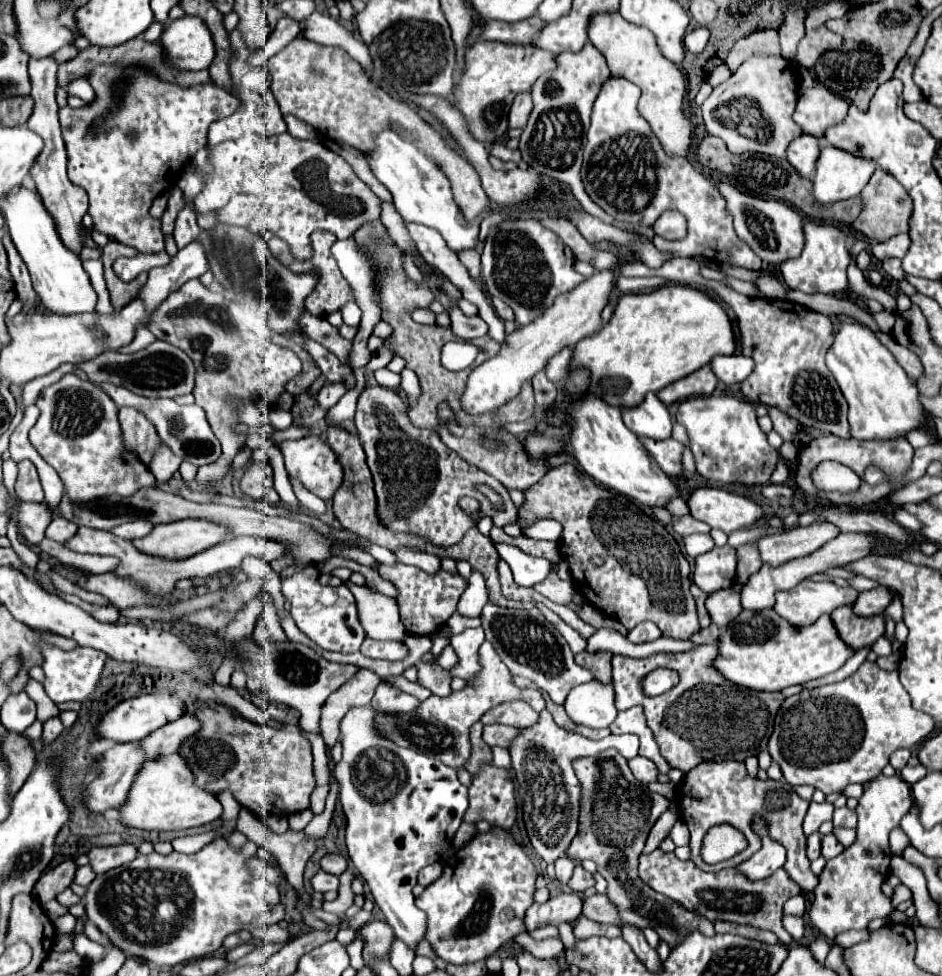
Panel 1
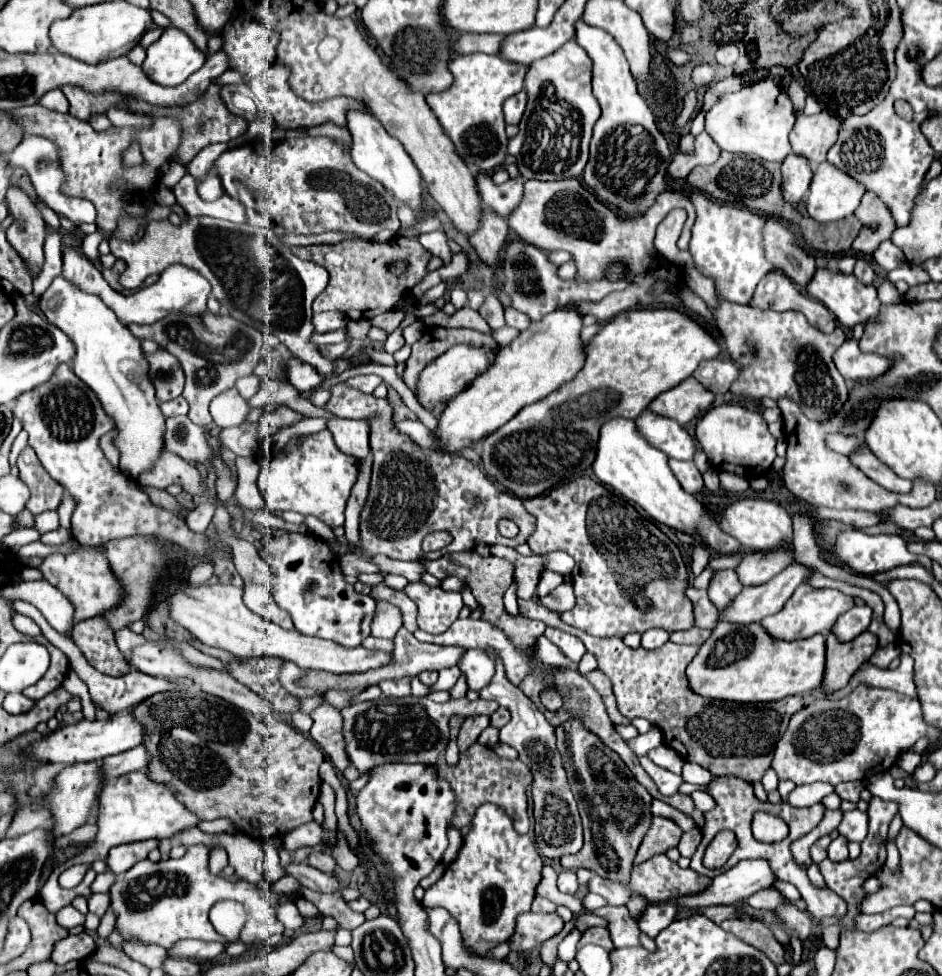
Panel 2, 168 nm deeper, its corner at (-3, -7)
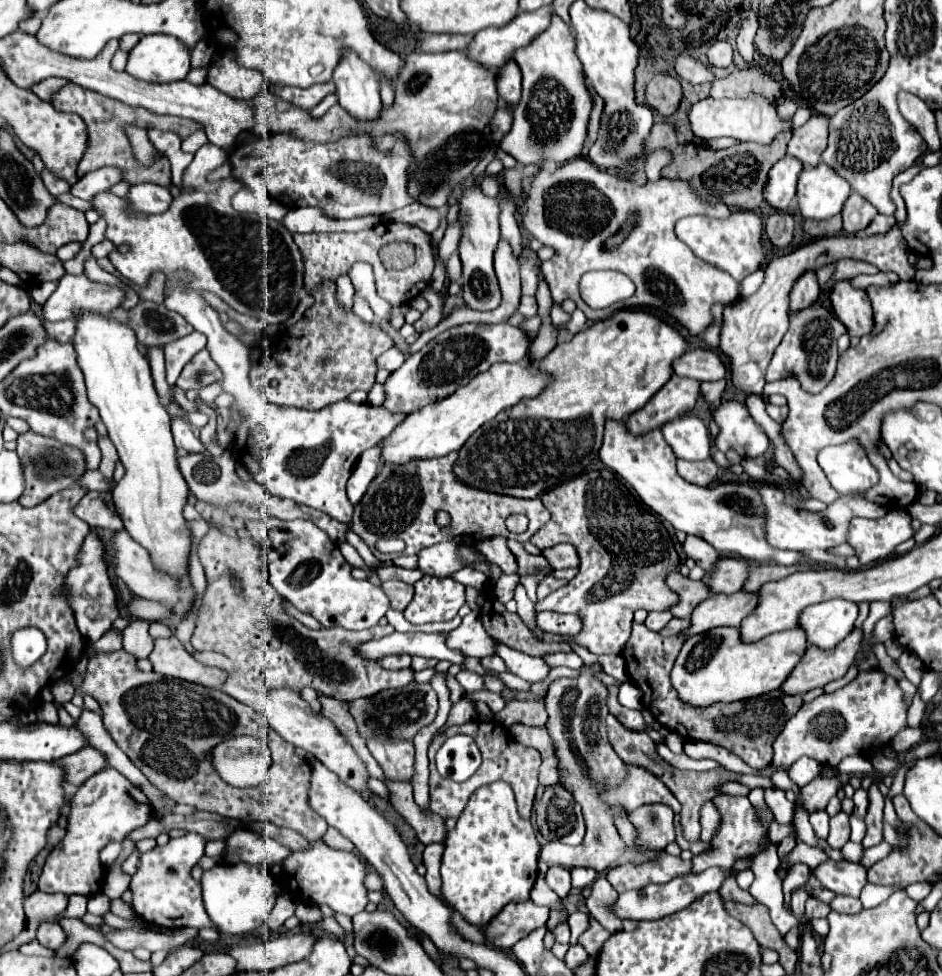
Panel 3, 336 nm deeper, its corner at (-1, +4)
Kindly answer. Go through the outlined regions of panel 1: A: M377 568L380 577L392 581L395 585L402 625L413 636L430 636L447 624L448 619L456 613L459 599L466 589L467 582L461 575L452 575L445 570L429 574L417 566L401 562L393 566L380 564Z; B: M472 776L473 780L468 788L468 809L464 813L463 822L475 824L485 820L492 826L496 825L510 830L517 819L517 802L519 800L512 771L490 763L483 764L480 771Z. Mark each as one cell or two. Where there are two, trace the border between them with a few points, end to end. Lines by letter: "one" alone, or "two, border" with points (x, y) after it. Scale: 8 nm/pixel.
A: one
B: one

